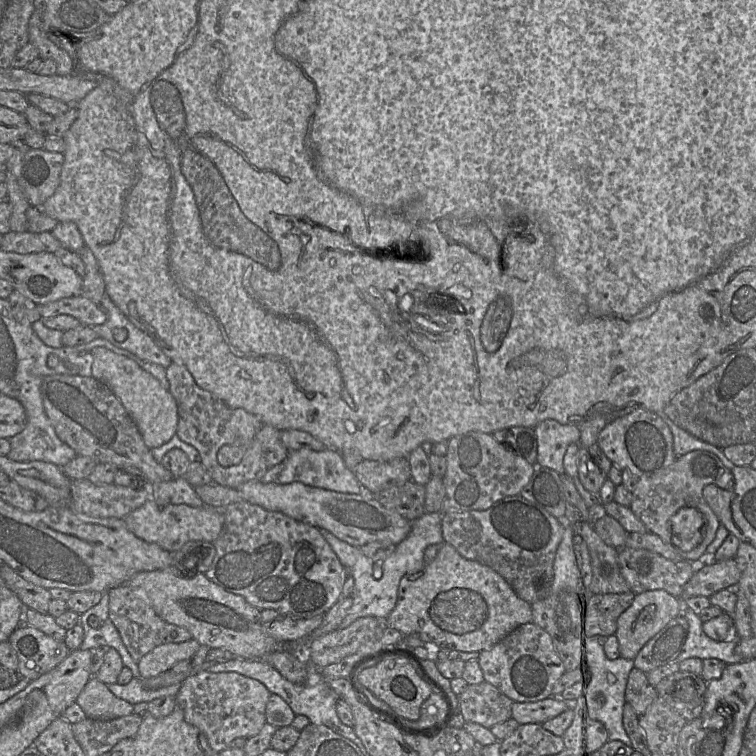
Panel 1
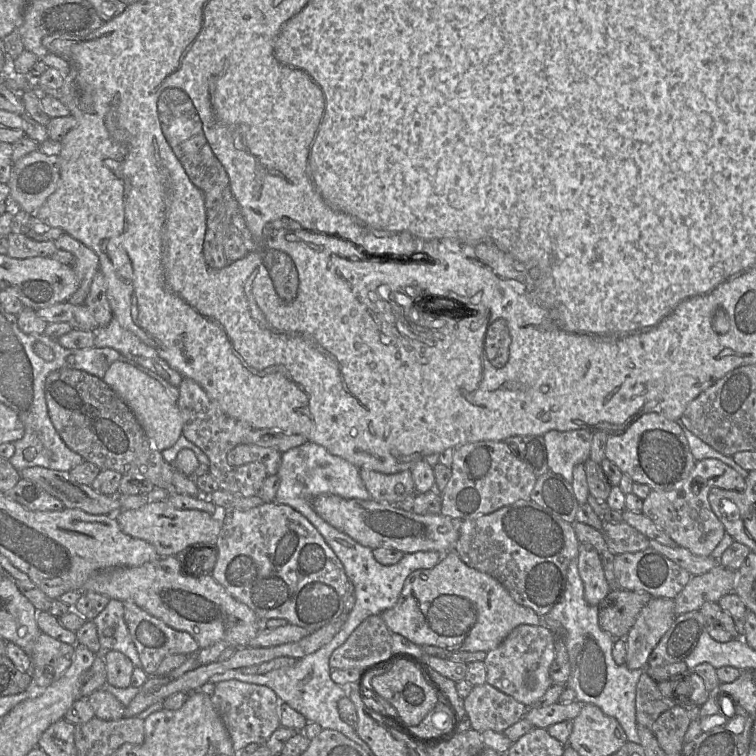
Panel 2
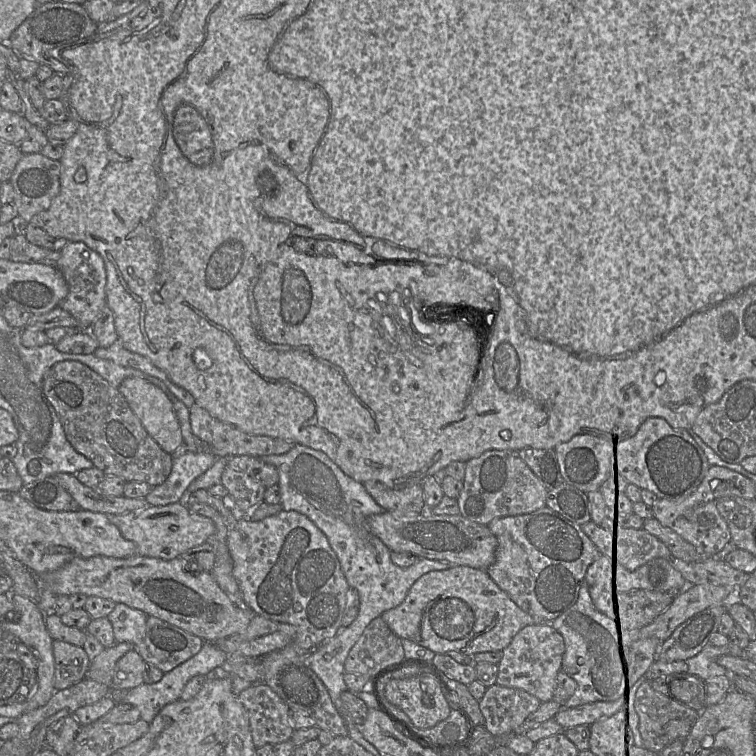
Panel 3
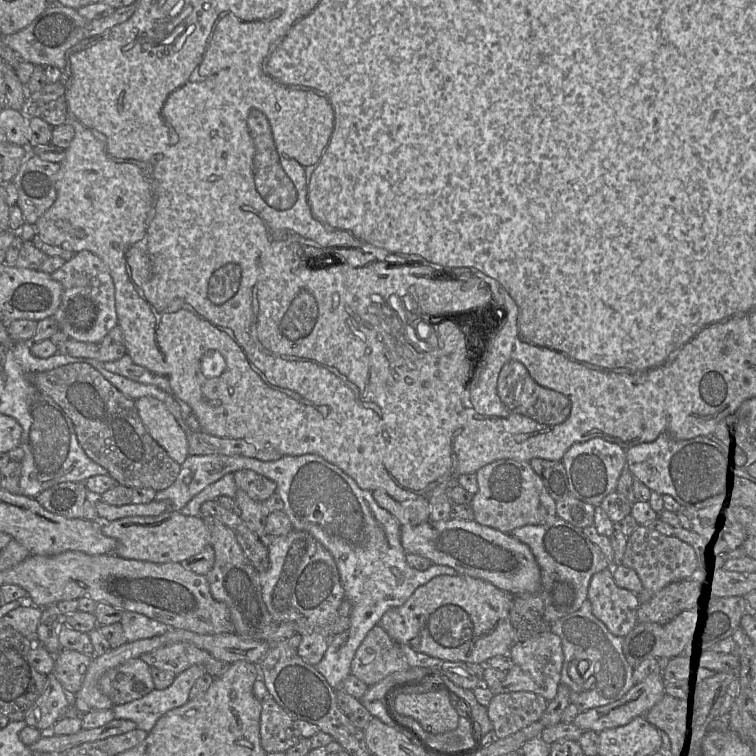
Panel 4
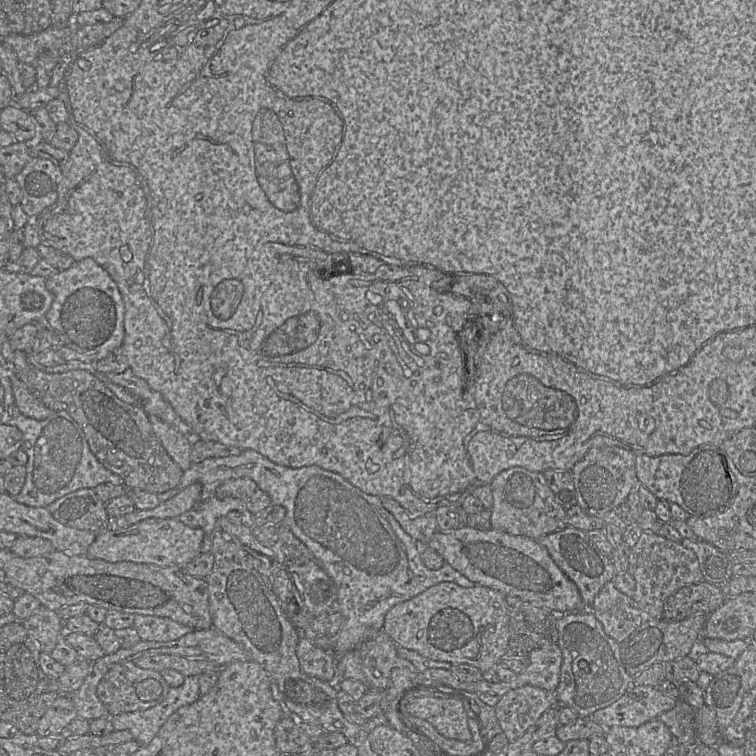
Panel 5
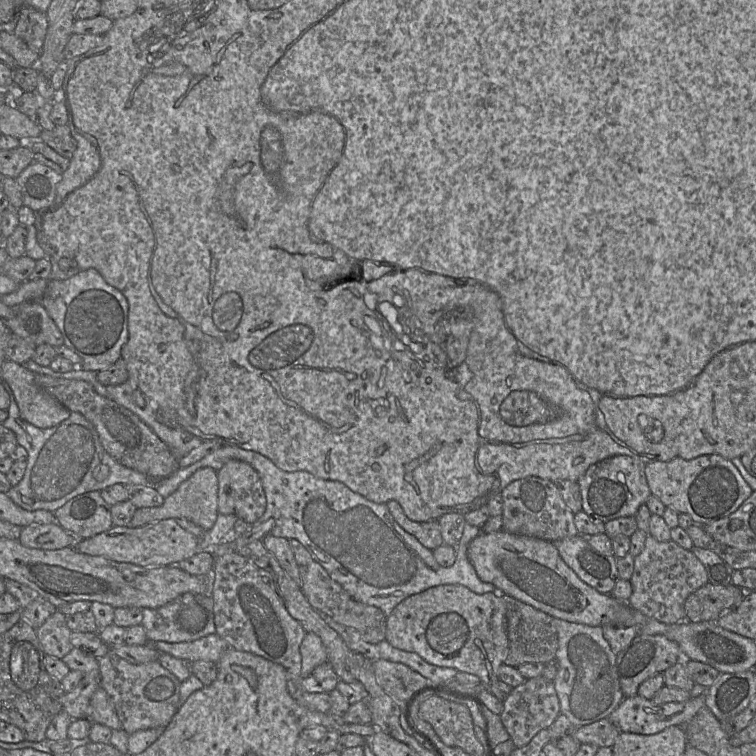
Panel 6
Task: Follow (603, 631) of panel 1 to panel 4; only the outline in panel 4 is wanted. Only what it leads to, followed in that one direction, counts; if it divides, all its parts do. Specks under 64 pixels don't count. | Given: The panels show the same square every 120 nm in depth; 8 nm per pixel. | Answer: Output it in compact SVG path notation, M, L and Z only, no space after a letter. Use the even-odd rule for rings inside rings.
M691 580L671 583L649 601L640 603L637 609L638 622L665 624L708 595L699 583Z

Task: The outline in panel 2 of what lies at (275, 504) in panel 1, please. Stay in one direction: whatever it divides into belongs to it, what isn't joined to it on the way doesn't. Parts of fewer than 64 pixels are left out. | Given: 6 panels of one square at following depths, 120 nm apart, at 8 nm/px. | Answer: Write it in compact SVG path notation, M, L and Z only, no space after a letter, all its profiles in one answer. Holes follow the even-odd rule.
M333 494L317 496L312 501L312 507L327 523L361 545L371 549L396 549L405 554L418 551L438 551L446 554L453 551L459 537L460 522L464 520L441 514L421 515L387 502L346 499Z

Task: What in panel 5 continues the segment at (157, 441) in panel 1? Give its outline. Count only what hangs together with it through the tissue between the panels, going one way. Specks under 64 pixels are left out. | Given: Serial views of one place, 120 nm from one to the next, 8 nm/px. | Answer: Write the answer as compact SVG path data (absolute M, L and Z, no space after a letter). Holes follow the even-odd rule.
M148 415L156 437L175 463L183 470L187 470L191 462L191 447L189 440L172 425L156 416Z

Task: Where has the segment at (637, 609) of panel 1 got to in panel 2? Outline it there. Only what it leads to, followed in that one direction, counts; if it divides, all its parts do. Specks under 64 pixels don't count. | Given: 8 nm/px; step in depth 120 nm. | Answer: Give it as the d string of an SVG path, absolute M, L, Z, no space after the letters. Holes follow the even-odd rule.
M652 598L626 635L626 666L644 669L649 655L675 619L674 599Z

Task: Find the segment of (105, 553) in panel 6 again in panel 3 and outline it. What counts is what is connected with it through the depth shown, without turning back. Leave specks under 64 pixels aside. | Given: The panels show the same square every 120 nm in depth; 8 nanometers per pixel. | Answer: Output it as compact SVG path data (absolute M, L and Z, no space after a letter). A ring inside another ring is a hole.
M180 502L165 506L148 506L126 514L110 515L109 519L122 536L134 542L140 556L171 560L184 555L188 550L210 542L215 534L214 522L189 510Z

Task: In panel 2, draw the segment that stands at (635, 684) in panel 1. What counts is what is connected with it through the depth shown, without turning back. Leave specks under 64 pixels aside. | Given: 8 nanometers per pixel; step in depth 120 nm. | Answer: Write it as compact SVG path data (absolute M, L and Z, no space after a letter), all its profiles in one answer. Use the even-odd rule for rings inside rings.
M644 671L636 686L635 709L638 725L651 730L658 717L675 705L660 693L657 682Z

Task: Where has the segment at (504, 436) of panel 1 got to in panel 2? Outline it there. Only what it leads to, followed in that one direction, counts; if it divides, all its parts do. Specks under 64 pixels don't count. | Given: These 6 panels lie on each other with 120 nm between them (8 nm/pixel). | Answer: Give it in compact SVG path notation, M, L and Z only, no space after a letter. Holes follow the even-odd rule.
M517 435L504 440L511 453L525 462L536 477L550 471L543 436Z

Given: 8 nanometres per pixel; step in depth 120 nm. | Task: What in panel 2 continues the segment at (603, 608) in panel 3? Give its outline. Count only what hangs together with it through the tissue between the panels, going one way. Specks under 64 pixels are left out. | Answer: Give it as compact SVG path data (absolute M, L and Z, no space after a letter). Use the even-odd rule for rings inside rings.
M579 544L578 570L584 585L584 598L589 605L598 606L614 589L607 582L596 550L589 544Z

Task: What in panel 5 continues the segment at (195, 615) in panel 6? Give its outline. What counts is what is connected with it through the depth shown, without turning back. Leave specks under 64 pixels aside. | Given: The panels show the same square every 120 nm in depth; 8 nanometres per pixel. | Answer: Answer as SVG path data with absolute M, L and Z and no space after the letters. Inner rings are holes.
M135 614L133 627L142 641L177 640L194 629L169 618Z

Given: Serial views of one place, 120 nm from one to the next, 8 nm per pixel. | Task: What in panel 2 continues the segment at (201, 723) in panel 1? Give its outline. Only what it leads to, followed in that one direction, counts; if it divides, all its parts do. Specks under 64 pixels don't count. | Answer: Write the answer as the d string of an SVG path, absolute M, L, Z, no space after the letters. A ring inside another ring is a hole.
M232 679L211 684L208 690L236 752L251 743L264 744L281 726L279 706L283 701L267 686Z

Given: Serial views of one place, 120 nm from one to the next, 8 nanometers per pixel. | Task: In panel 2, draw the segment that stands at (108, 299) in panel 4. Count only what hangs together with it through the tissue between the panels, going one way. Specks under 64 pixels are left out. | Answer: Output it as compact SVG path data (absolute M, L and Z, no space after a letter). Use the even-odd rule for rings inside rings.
M63 233L55 243L59 250L69 251L75 257L72 268L77 277L78 288L68 301L75 305L84 304L92 280L99 270L99 258L92 249L67 233Z

